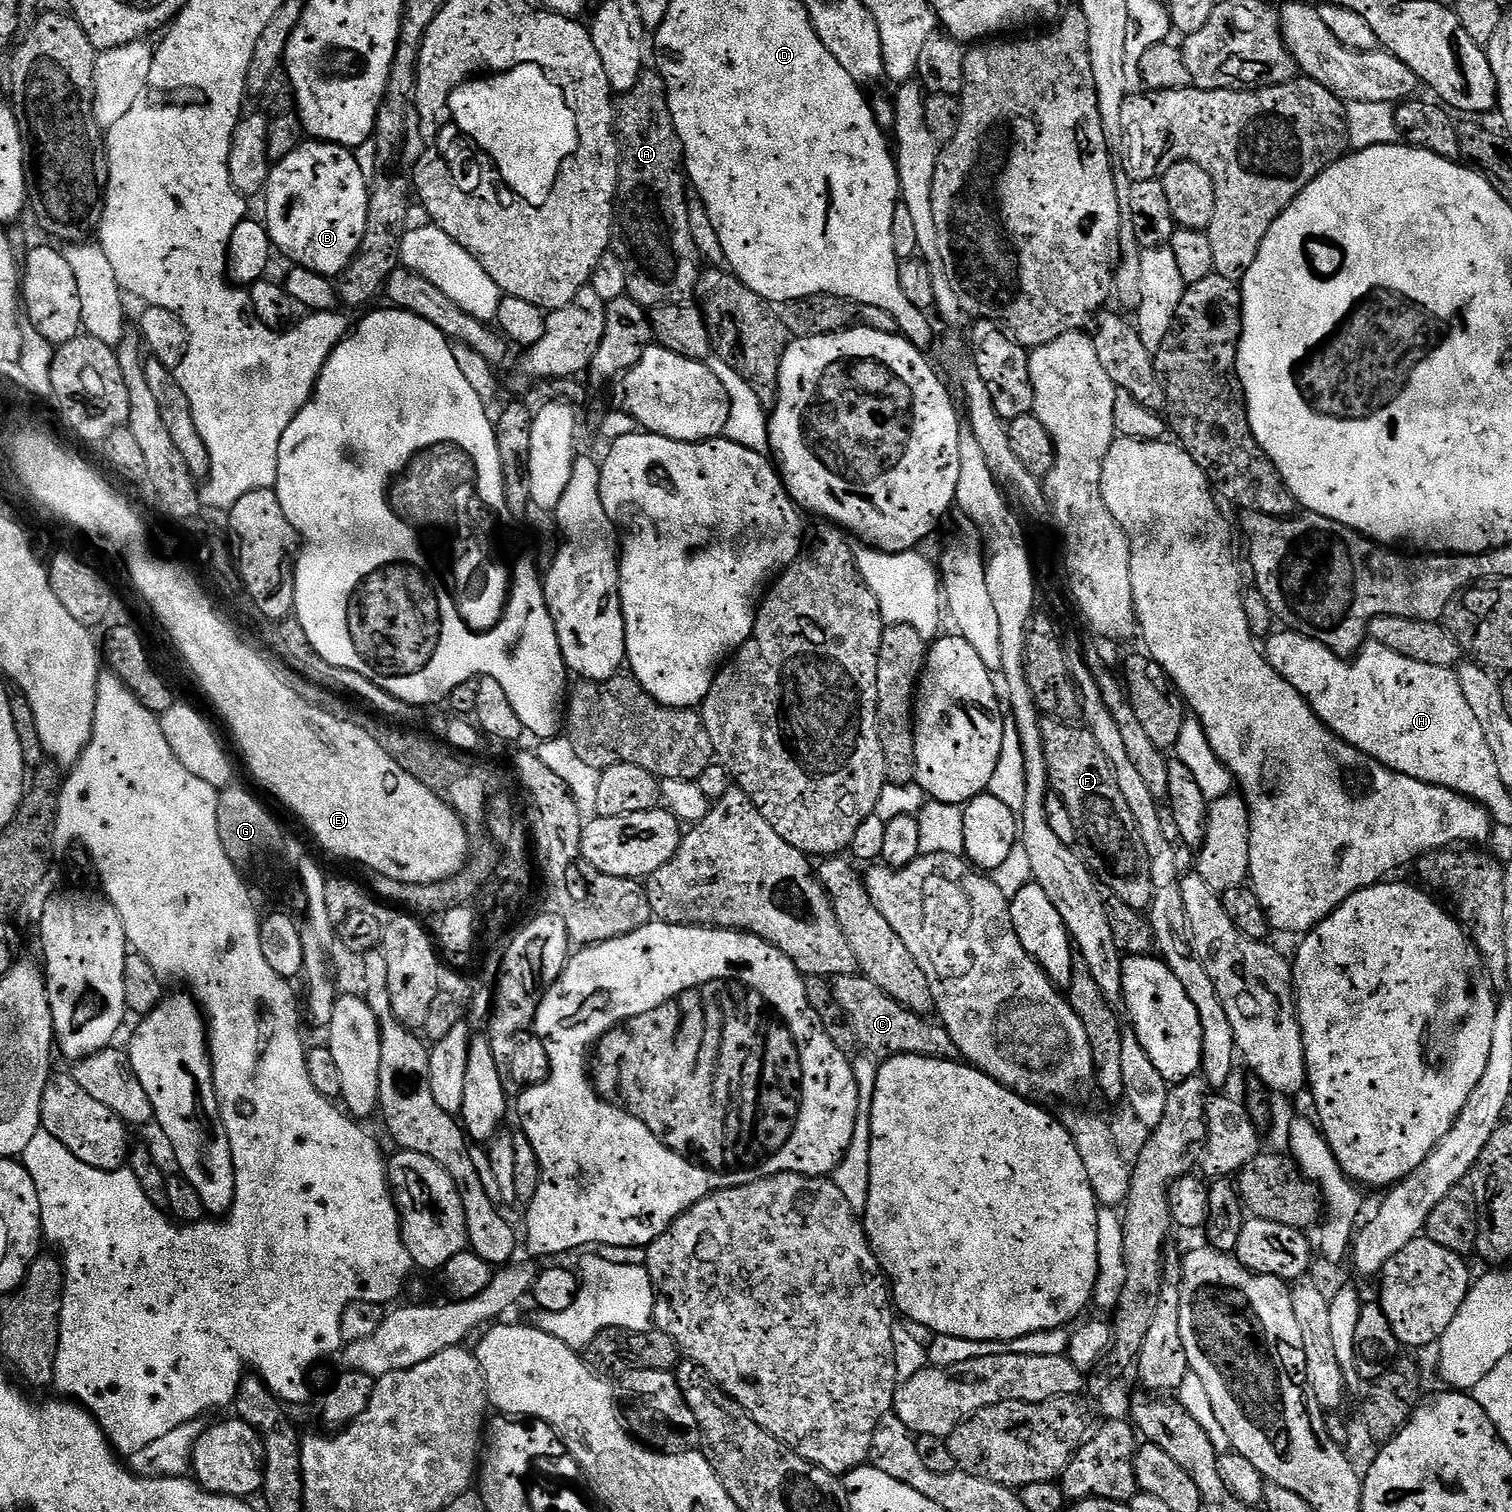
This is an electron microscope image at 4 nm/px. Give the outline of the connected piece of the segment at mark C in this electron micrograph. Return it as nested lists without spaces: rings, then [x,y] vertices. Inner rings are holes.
[[[863,974],[854,976],[838,976],[831,981],[830,990],[834,994],[834,998],[838,1002],[838,1006],[842,1006],[844,1013],[848,1015],[849,1022],[854,1026],[856,1038],[865,1053],[871,1054],[876,1058],[887,1058],[890,1056],[929,1056],[935,1060],[956,1060],[958,1053],[954,1042],[950,1038],[950,1034],[944,1029],[939,1019],[931,1018],[919,1012],[912,1012],[908,1008],[904,1008],[894,998],[890,998],[890,994],[886,994],[878,986],[874,986],[874,982],[870,982],[868,977]]]

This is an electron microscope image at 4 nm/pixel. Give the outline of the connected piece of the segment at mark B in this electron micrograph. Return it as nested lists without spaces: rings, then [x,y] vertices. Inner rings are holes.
[[[309,139],[298,146],[294,154],[286,154],[281,160],[271,165],[268,174],[268,187],[262,193],[264,200],[263,223],[272,239],[272,247],[277,253],[292,259],[293,265],[314,270],[329,278],[339,277],[348,268],[362,234],[366,234],[366,214],[368,213],[368,194],[370,180],[364,177],[360,164],[356,161],[357,153],[341,144],[326,144]]]

